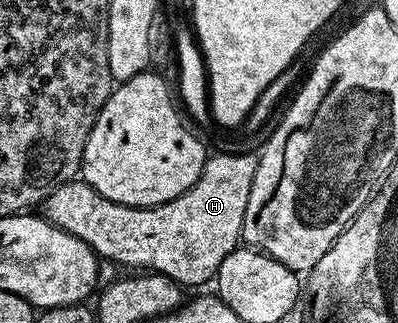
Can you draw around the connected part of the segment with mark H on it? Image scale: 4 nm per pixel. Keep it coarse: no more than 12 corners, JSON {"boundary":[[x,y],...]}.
{"boundary":[[211,155],[150,208],[81,178],[44,215],[103,261],[206,284],[239,247],[258,156]]}

